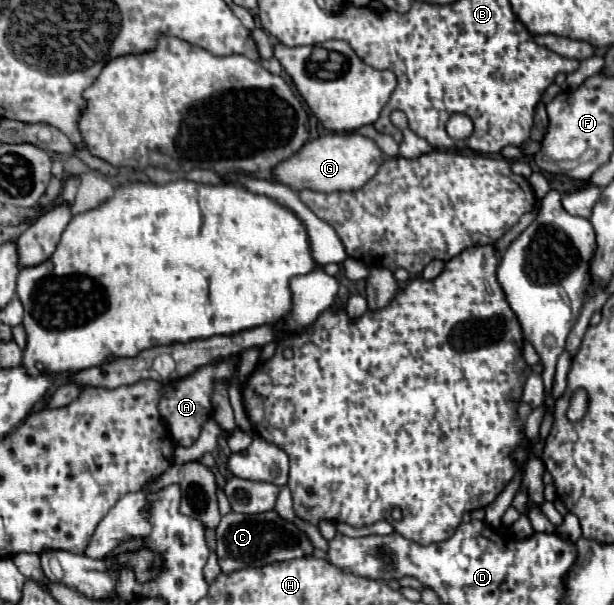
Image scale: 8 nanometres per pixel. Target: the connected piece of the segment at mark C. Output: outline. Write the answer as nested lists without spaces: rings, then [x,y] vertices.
[[[266,511],[260,515],[240,515],[240,513],[224,515],[216,529],[216,543],[218,543],[216,549],[218,563],[222,573],[226,575],[240,569],[290,561],[314,553],[314,545],[310,537],[296,523],[282,519],[276,511]]]

